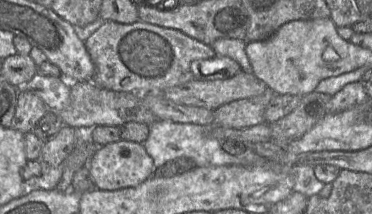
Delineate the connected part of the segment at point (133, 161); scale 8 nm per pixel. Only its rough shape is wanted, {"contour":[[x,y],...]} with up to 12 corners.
{"contour":[[143,144],[98,147],[87,167],[95,187],[136,187],[155,171]]}

